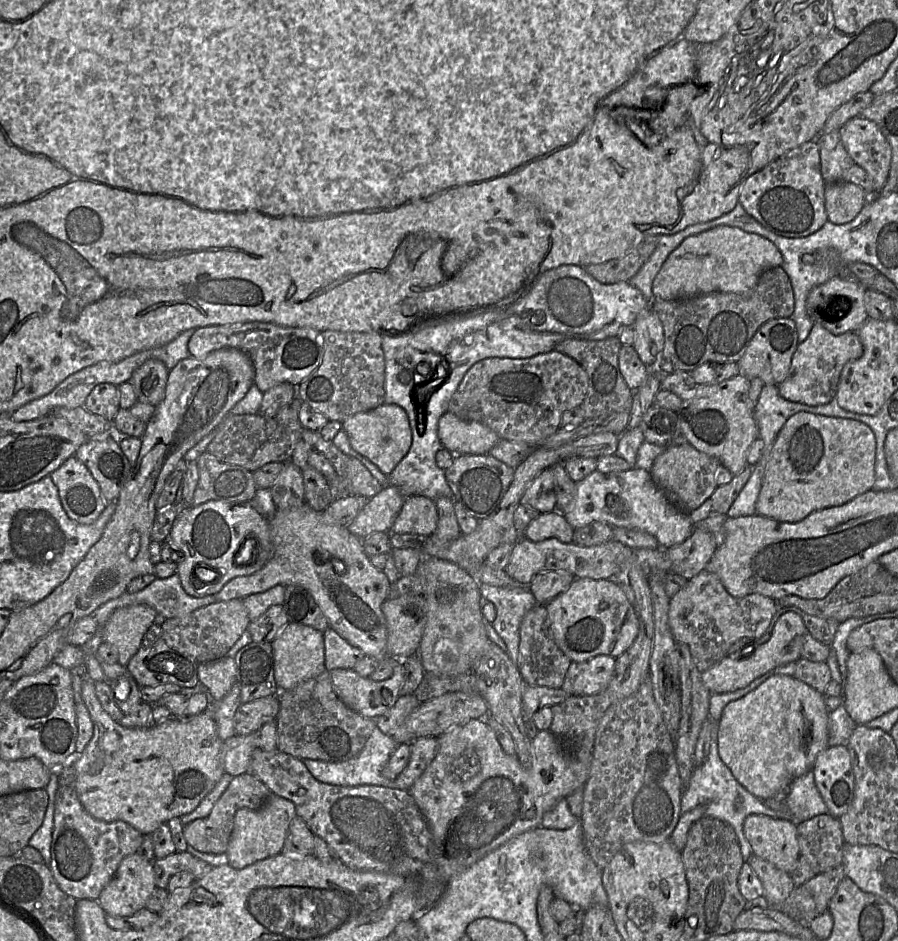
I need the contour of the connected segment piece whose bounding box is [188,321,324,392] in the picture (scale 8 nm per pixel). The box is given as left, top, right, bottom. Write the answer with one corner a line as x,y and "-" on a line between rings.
251,321
200,327
188,342
188,351
194,358
203,358
222,348
235,348
250,357
255,371
254,385
262,392
283,382
297,386
319,367
324,355
321,332
309,327
280,326
271,322

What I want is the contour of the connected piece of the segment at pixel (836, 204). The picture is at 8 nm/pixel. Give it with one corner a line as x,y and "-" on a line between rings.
839,181
825,186
825,210
834,224
851,222
869,201
870,195
860,186

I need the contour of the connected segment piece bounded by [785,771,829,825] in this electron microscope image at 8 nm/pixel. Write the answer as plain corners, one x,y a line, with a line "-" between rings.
812,771
793,780
785,799
785,805
795,818
795,825
818,814
829,813
829,809
817,789

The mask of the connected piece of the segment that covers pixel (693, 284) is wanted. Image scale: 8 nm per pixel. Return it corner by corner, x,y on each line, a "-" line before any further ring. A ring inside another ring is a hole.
721,225
685,238
653,280
654,299
676,300
713,292
742,294
752,290
761,273
781,266
783,256
768,239
737,227

